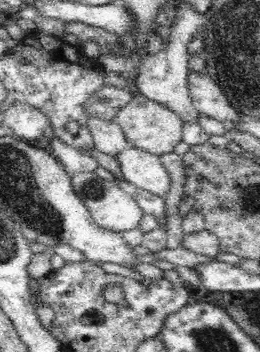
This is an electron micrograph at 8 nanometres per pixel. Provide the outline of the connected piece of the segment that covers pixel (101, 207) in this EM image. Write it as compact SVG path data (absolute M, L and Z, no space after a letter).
M90 171L72 174L71 182L74 191L84 202L96 224L100 225L101 228L113 232L124 232L139 227L140 221L144 217L142 208L140 208L137 201L132 199L131 195L124 193L124 190L120 189L115 180L101 179L94 171Z

